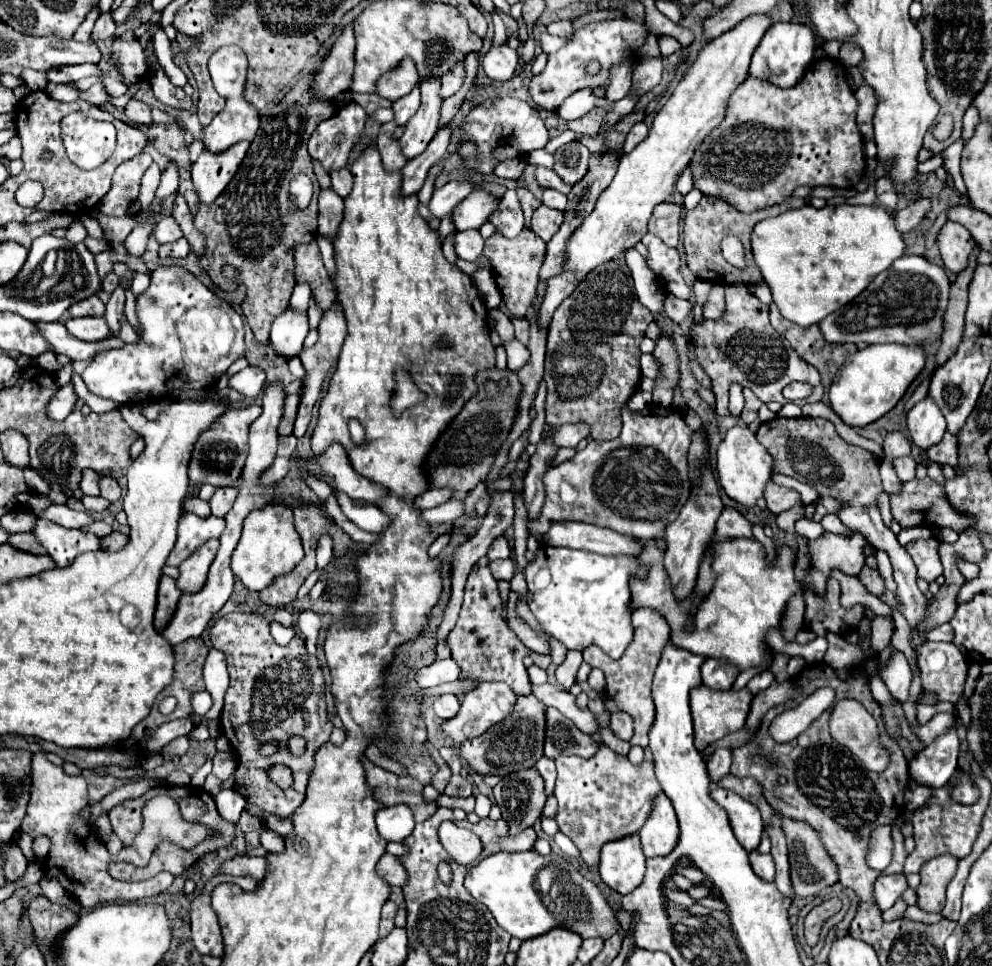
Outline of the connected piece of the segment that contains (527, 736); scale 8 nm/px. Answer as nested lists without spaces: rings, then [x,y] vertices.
[[[534,695],[518,697],[516,707],[510,717],[490,727],[484,735],[464,741],[460,745],[460,755],[464,763],[480,775],[508,775],[518,769],[534,767],[536,761],[544,755],[544,737],[546,737],[546,705]]]

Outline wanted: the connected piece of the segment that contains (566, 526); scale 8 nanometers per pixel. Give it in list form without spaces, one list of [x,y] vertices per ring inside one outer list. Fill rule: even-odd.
[[[562,521],[552,523],[550,531],[544,535],[544,543],[552,547],[584,549],[600,555],[640,555],[642,545],[636,537],[620,535],[612,529],[598,527],[592,523]]]

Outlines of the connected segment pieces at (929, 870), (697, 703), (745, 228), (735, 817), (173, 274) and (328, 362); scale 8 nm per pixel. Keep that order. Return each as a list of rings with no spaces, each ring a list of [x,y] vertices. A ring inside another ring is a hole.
[[[938,855],[922,865],[920,875],[922,881],[916,889],[918,893],[918,907],[928,913],[940,913],[946,901],[946,887],[956,873],[958,859],[950,855]]]
[[[706,685],[692,689],[690,691],[690,707],[692,707],[692,719],[694,719],[694,745],[696,745],[696,749],[702,753],[710,743],[726,737],[728,733],[742,729],[742,725],[746,723],[752,699],[754,699],[754,695],[748,689],[712,691]]]
[[[702,197],[700,203],[688,211],[686,219],[684,219],[684,249],[686,249],[686,261],[688,261],[688,267],[690,271],[694,273],[696,279],[702,279],[702,281],[710,281],[710,283],[720,283],[720,285],[732,285],[732,283],[760,283],[762,281],[762,275],[760,275],[760,269],[758,265],[754,263],[752,259],[752,251],[750,251],[750,233],[754,229],[754,225],[762,219],[768,219],[768,217],[774,217],[774,215],[780,215],[788,209],[794,209],[794,207],[802,207],[806,201],[804,199],[788,199],[780,205],[774,205],[774,207],[766,207],[766,209],[760,209],[760,211],[754,211],[754,213],[740,213],[736,211],[734,207],[730,207],[728,203],[716,199],[716,197]],[[726,235],[736,235],[740,237],[740,241],[744,243],[744,249],[746,249],[746,261],[748,261],[748,269],[744,271],[738,271],[734,269],[720,253],[720,241],[726,237]]]
[[[714,787],[714,801],[728,811],[730,825],[742,847],[746,851],[754,851],[760,845],[762,831],[764,831],[764,821],[760,817],[758,807],[738,797],[738,793],[722,787]]]
[[[158,267],[152,273],[150,287],[136,299],[136,313],[140,319],[140,333],[136,345],[124,345],[118,351],[104,351],[84,369],[82,379],[90,393],[112,399],[124,405],[136,405],[138,401],[166,397],[170,389],[200,387],[202,379],[194,375],[196,369],[208,369],[208,383],[216,383],[236,359],[244,357],[244,321],[242,317],[222,299],[218,299],[206,285],[202,285],[192,273],[182,267]]]
[[[334,303],[330,309],[326,309],[326,313],[322,315],[322,321],[318,325],[318,331],[320,331],[320,337],[316,341],[316,345],[309,349],[304,349],[298,357],[306,369],[306,377],[302,379],[302,401],[300,401],[300,409],[298,409],[298,417],[296,417],[296,427],[294,427],[294,435],[296,437],[302,437],[306,435],[308,431],[308,425],[310,425],[310,419],[312,419],[312,407],[322,391],[322,383],[330,371],[330,367],[336,363],[338,355],[340,355],[340,349],[342,349],[342,343],[344,343],[344,337],[346,337],[346,319],[344,319],[344,313],[342,313],[342,307],[338,303]]]

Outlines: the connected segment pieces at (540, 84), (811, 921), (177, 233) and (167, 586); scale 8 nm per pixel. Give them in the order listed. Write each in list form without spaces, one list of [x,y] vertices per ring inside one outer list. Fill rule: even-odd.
[[[626,17],[596,21],[596,23],[588,23],[580,29],[576,29],[572,39],[562,49],[548,55],[548,63],[546,63],[544,71],[540,75],[532,77],[530,87],[528,87],[532,101],[548,113],[558,113],[562,101],[566,97],[570,97],[574,91],[580,91],[584,87],[608,89],[610,69],[614,65],[630,61],[634,55],[636,61],[636,53],[644,45],[646,37],[648,37],[648,27],[644,23],[638,23],[638,21],[635,22]],[[590,59],[598,59],[602,65],[602,69],[596,77],[586,77],[586,73],[584,73],[584,67]]]
[[[830,899],[830,901],[824,901],[822,905],[818,905],[816,909],[812,909],[808,913],[806,923],[804,923],[804,935],[806,935],[806,943],[810,947],[814,947],[818,943],[822,925],[826,923],[826,919],[830,919],[832,915],[836,915],[840,911],[840,907],[842,907],[840,899]]]
[[[164,217],[162,221],[156,223],[156,227],[152,229],[152,235],[158,243],[174,243],[182,237],[182,229],[178,227],[178,223],[172,217]]]
[[[162,577],[160,579],[160,589],[158,589],[158,611],[156,611],[156,619],[158,619],[158,633],[162,629],[166,629],[166,625],[170,623],[170,617],[174,615],[174,609],[178,605],[178,597],[182,595],[182,591],[176,589],[176,581],[170,577]]]

